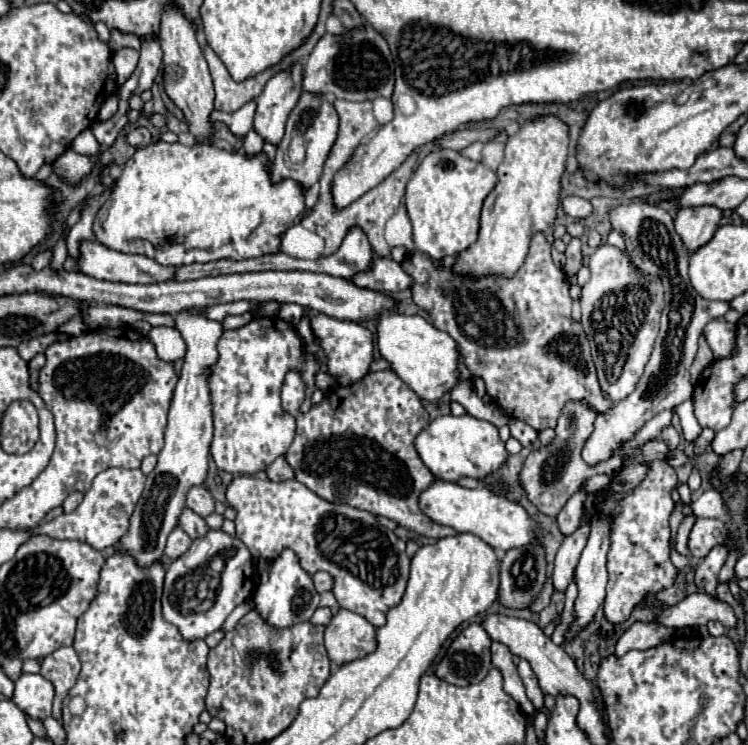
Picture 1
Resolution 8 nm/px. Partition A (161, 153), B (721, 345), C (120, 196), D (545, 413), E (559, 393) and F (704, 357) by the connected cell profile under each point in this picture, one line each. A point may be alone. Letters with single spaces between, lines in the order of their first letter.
A C
B
D E
F

